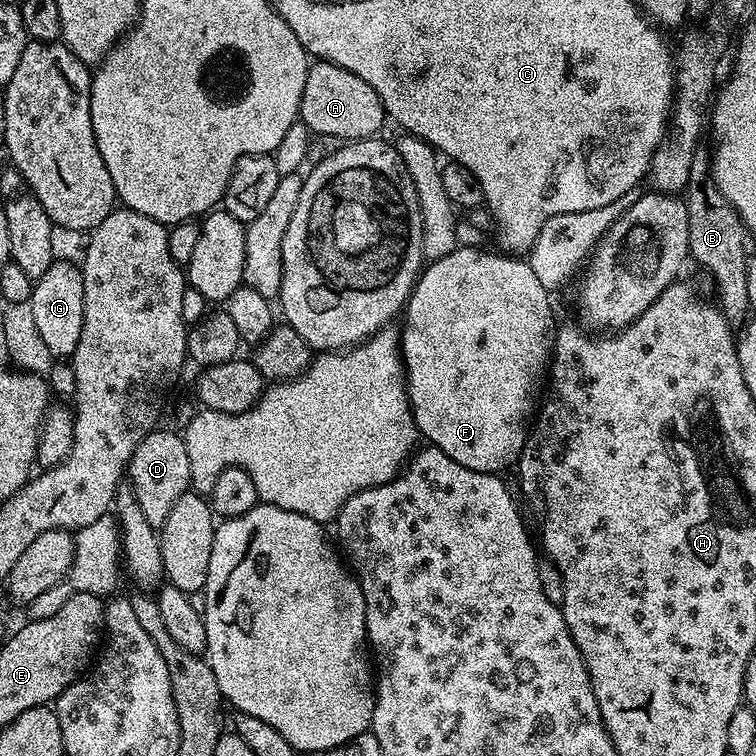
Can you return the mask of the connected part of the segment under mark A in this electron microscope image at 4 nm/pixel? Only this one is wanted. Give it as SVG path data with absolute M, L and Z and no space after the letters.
M316 60L308 66L299 119L310 133L334 134L342 142L355 142L375 137L386 124L386 113L374 86L366 86L358 74L350 74L342 66Z

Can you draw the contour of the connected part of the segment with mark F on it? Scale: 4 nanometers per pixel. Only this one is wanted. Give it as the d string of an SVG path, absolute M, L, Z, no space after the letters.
M457 246L453 252L442 258L431 261L416 278L416 284L408 295L408 303L404 305L402 321L404 328L400 333L400 355L404 358L404 379L408 381L408 401L412 407L412 417L416 423L416 431L424 436L429 445L442 454L454 458L458 466L466 466L470 470L503 473L503 468L511 469L520 459L520 452L524 449L530 425L534 420L534 413L538 408L538 401L542 396L542 389L546 384L546 373L550 368L550 357L554 352L554 327L552 328L552 300L550 291L538 282L537 275L531 269L529 261L517 258L512 254L501 254L499 251L487 252L488 248Z

